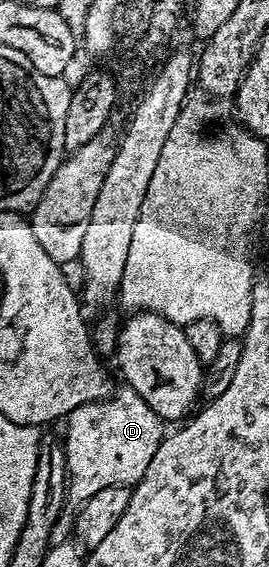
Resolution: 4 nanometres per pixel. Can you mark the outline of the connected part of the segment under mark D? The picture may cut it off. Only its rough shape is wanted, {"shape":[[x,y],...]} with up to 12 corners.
{"shape":[[135,391],[66,417],[67,500],[145,478],[163,420]]}

